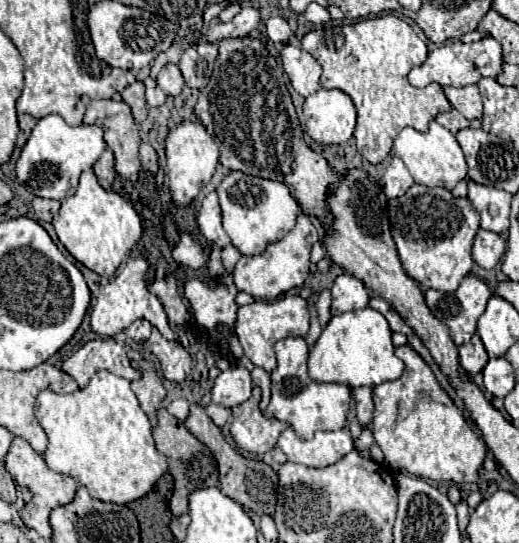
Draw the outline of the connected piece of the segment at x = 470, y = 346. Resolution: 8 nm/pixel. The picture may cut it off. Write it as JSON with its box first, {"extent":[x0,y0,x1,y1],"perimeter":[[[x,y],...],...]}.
{"extent":[459,334,487,376],"perimeter":[[[473,334],[471,342],[459,346],[459,364],[461,368],[465,368],[471,376],[475,376],[477,372],[481,372],[487,364],[487,352],[483,348],[483,342],[477,334]]]}

